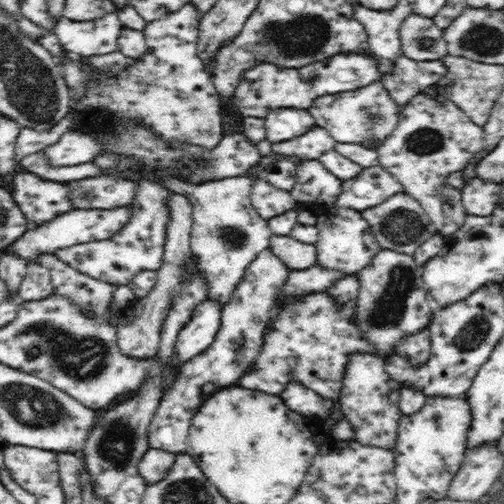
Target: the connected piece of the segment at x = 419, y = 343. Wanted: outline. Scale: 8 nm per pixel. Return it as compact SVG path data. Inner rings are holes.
M428 326L420 332L406 336L395 344L395 353L400 356L403 363L409 366L420 366L428 362L431 357L431 336Z

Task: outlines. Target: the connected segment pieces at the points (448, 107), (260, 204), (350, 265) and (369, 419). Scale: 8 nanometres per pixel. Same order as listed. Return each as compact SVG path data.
M434 86L427 88L420 97L411 101L401 110L402 116L398 121L392 136L388 136L377 148L378 165L385 168L394 178L403 185L405 193L415 198L421 208L429 216L438 233L446 238L458 230L468 212L462 205L461 190L452 187L446 182L446 176L451 172L458 172L475 159L475 154L484 150L484 128L474 124L460 108L437 92Z
M256 178L251 185L253 209L264 220L280 216L288 210L297 210L298 203L288 192L290 191L283 191L272 186L267 180Z
M327 207L316 219L318 240L315 242L317 250L316 265L328 270L339 270L344 274L354 275L360 269L368 266L373 256L380 252L380 245L375 241L370 225L360 212L353 209Z
M352 354L344 371L339 404L342 416L352 425L353 440L360 444L393 450L397 428L403 414L400 412L400 382L394 382L385 369L385 360L377 354Z

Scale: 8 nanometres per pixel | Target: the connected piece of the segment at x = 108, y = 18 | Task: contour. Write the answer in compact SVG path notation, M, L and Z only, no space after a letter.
M112 13L87 21L74 21L63 16L52 31L65 51L82 58L116 52L117 40L124 27L117 13Z

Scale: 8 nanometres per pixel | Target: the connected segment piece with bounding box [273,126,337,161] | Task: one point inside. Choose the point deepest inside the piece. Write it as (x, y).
(310, 146)

